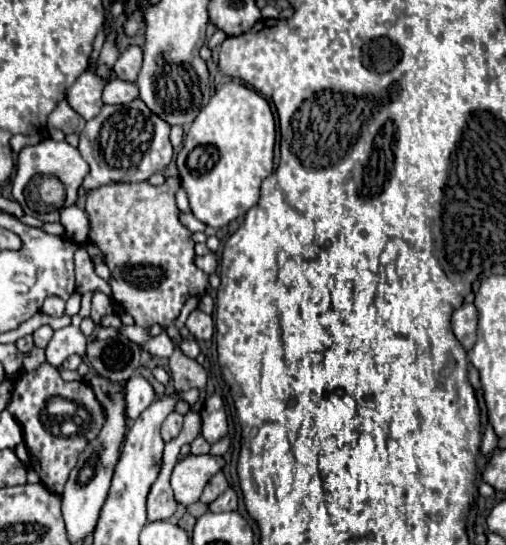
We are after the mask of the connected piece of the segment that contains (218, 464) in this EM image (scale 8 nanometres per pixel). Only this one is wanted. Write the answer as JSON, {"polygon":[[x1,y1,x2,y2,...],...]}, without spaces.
{"polygon":[[187,455,183,457,171,475,171,489,175,493,177,503,191,505,199,501,203,487,209,483,209,479,225,467,223,457,213,455]]}

